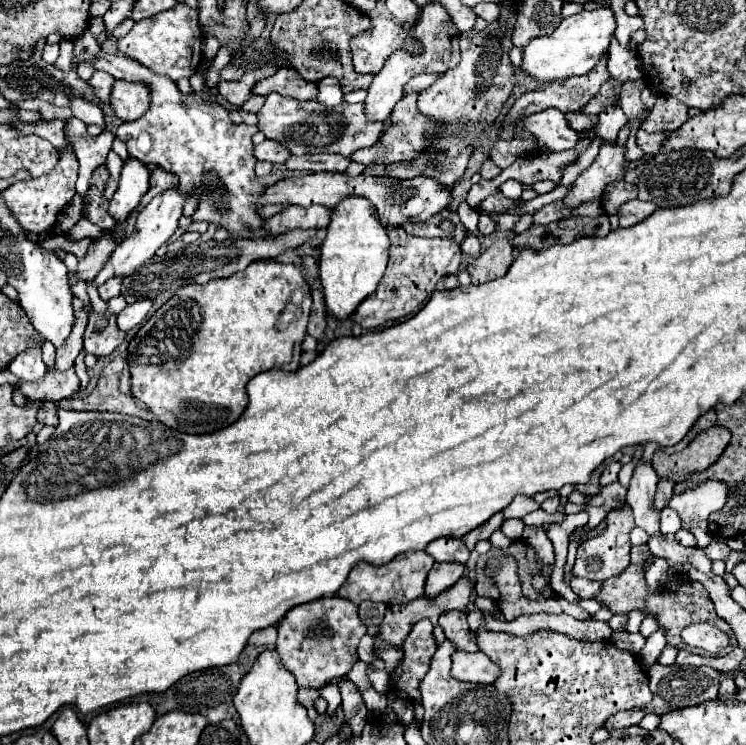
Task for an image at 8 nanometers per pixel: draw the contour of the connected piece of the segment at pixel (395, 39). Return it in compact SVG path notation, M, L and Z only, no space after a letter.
M374 18L372 28L366 34L358 34L350 46L354 68L364 74L378 74L388 56L398 48L408 48L414 52L420 50L420 46L412 44L408 28L386 18Z

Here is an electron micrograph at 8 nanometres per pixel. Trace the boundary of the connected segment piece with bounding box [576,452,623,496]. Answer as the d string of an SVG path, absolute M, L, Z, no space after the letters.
M617 452L612 458L605 460L593 473L590 478L590 484L582 484L582 486L576 486L576 490L584 496L596 496L602 492L602 486L600 486L599 478L602 475L603 470L613 461L620 461L623 453Z

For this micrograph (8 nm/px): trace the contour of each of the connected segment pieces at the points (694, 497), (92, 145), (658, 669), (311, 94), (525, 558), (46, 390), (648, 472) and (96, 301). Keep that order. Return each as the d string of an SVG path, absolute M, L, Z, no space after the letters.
M708 480L694 490L686 490L684 494L672 496L668 506L678 512L682 528L692 532L698 540L698 546L704 548L712 540L712 536L708 534L708 514L722 510L728 502L728 496L730 486L726 482Z
M70 118L66 122L64 132L74 142L74 150L80 160L80 176L76 182L76 192L84 198L90 188L90 174L94 174L94 170L106 162L106 154L112 150L114 134L110 130L104 130L100 136L92 138L86 132L86 124L78 118Z
M654 662L648 668L648 680L650 680L650 690L654 694L652 702L648 706L642 708L634 708L634 710L626 710L626 712L618 712L614 714L614 718L610 718L610 722L606 722L606 728L628 728L632 724L638 724L646 714L656 712L656 714L668 714L670 710L678 710L678 708L686 708L686 706L694 706L694 704L702 704L706 700L714 700L718 696L718 686L720 686L720 676L724 672L710 668L710 666L662 666L658 662Z
M278 68L276 74L272 74L270 78L262 78L260 82L256 82L252 92L260 96L278 92L280 96L290 96L296 100L316 100L318 84L300 78L294 68Z
M524 540L512 542L508 548L504 548L504 552L512 554L518 560L518 576L520 576L520 582L522 582L522 594L526 594L526 598L548 600L548 598L556 596L556 592L552 590L550 584L542 592L536 592L534 586L532 586L532 580L534 580L536 574L542 574L542 576L550 578L550 574L554 570L554 564L550 564L550 566L542 564L542 560L538 560L536 550L530 544L526 544Z
M50 368L44 380L16 384L14 390L30 402L58 402L70 398L78 390L78 386L80 380L74 374L74 368L66 370L66 374L54 374L54 370Z
M638 462L634 476L628 486L625 503L632 509L636 526L644 528L648 536L662 536L660 532L660 510L654 508L654 494L658 486L658 476L650 464Z
M91 281L87 282L87 293L89 295L93 311L100 314L105 313L107 311L107 303L100 298L97 288L93 286Z

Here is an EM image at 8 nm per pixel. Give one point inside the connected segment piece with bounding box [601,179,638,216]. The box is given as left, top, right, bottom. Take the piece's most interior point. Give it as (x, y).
(616, 194)

